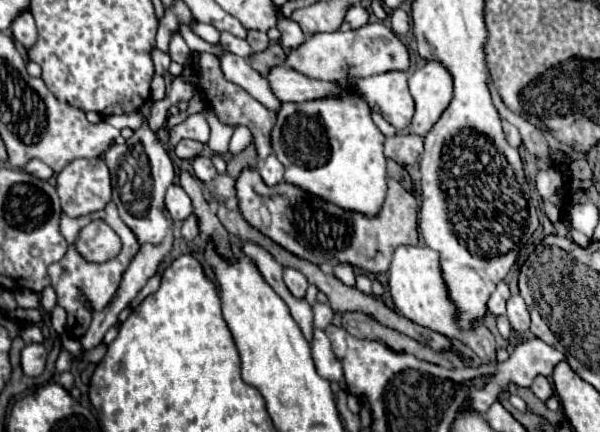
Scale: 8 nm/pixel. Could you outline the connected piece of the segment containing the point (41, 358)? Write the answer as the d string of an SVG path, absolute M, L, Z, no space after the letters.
M27 344L21 350L21 366L27 376L39 376L45 368L45 360L47 350L43 348L43 344Z

